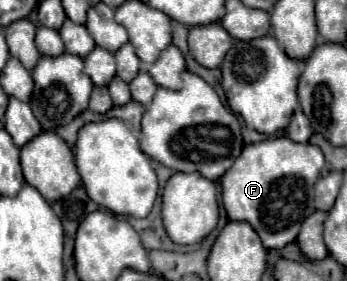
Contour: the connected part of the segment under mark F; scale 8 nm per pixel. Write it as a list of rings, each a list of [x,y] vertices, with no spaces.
[[[276,137],[276,139],[264,139],[260,143],[246,145],[240,157],[234,161],[232,169],[228,169],[228,173],[224,173],[222,177],[222,201],[228,219],[250,223],[252,229],[256,229],[258,237],[264,241],[266,249],[282,249],[284,245],[296,241],[302,221],[314,211],[308,209],[308,205],[312,203],[312,195],[314,195],[312,189],[320,177],[322,167],[324,167],[324,155],[316,145],[310,143],[300,145],[290,141],[288,137]]]

